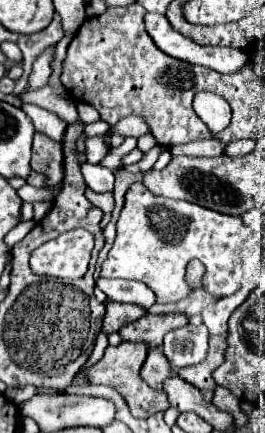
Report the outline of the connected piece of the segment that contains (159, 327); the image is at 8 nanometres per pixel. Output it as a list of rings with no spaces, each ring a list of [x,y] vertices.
[[[146,314],[140,320],[120,328],[118,334],[126,342],[144,342],[148,348],[156,348],[156,346],[162,346],[162,338],[166,332],[186,324],[188,324],[188,318],[184,314],[168,314],[168,316]]]

